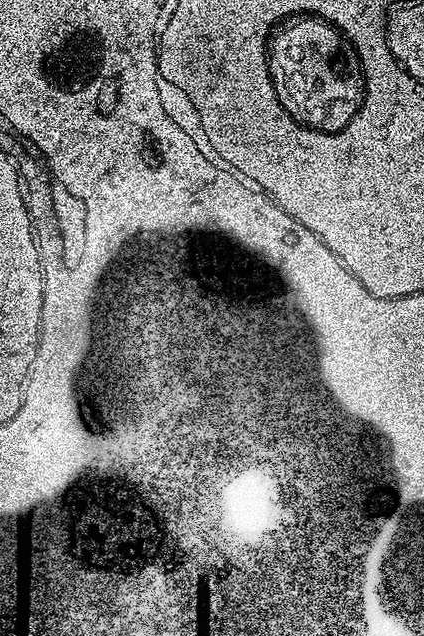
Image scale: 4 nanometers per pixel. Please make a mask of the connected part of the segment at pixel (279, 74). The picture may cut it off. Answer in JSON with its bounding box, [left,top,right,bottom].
[267,16,364,134]

